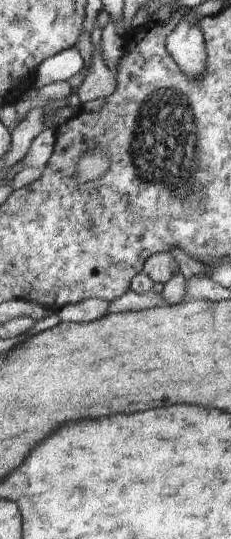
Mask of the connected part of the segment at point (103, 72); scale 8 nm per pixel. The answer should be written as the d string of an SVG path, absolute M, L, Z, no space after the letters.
M102 46L98 47L92 55L89 72L77 91L80 103L84 104L96 98L112 95L115 83L115 74L110 71L102 59Z

